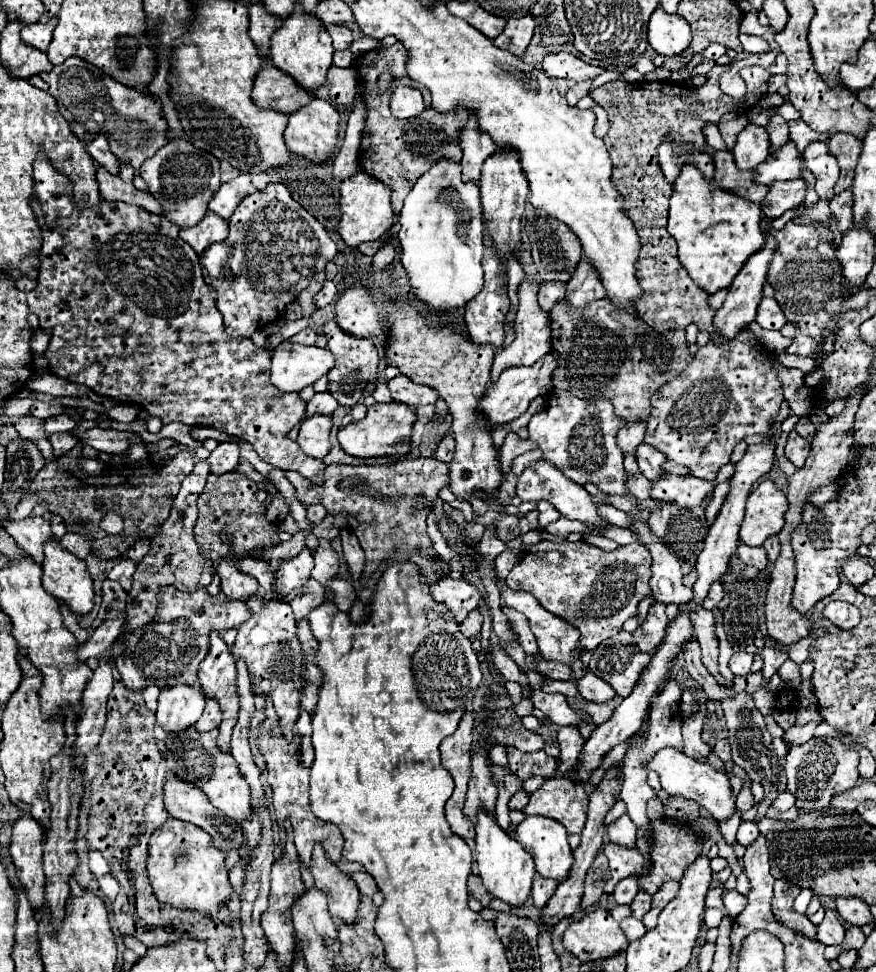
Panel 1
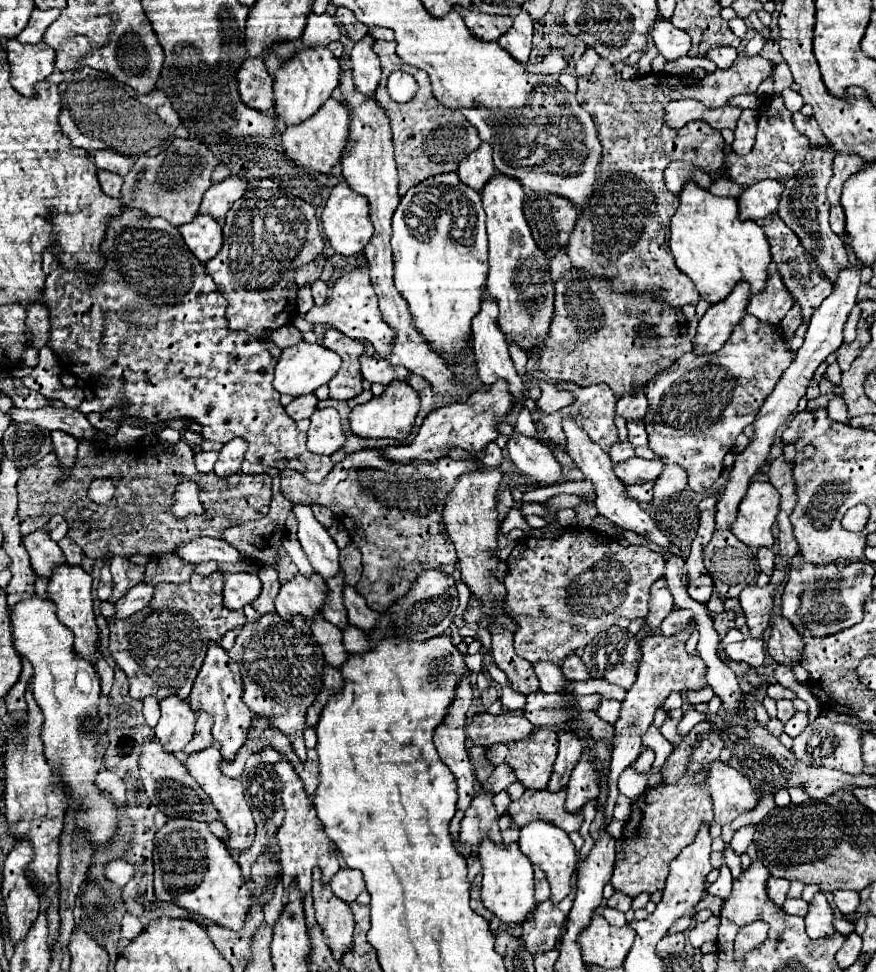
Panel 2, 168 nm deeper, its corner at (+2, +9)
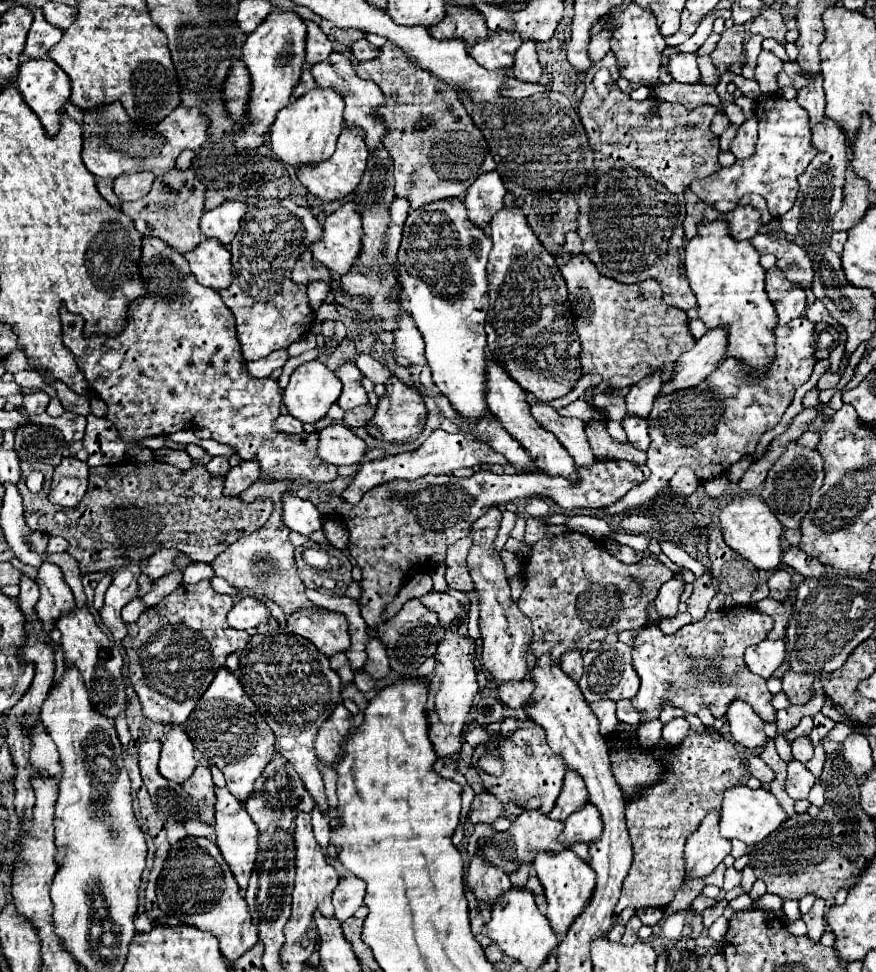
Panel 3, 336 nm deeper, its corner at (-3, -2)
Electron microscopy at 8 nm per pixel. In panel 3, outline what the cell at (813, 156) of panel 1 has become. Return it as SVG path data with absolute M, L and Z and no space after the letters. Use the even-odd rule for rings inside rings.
M816 76L816 80L810 80L808 86L798 90L798 104L804 104L804 108L810 114L810 124L818 124L824 118L824 90L822 90L822 76Z

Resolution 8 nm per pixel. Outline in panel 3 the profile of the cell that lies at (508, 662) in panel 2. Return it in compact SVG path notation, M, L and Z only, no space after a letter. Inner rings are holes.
M520 680L520 682L500 684L498 686L498 698L508 708L522 708L522 706L526 706L526 702L530 700L532 692L534 692L532 680Z

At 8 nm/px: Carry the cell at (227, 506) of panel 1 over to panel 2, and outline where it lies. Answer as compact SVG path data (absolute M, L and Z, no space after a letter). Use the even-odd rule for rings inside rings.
M183 439L175 445L159 443L159 445L135 445L127 449L109 449L109 447L93 447L91 441L81 441L75 457L75 465L69 469L71 477L67 481L57 479L59 461L53 453L45 455L35 465L21 471L17 481L19 493L19 517L35 517L45 511L51 515L59 513L69 523L69 537L83 549L83 553L91 559L103 557L129 557L135 553L143 555L161 555L175 553L177 545L183 545L195 537L215 537L221 539L223 531L231 525L241 525L247 521L255 521L265 517L271 503L271 477L269 475L243 475L235 473L231 477L217 477L211 473L211 489L207 489L207 497L201 497L201 505L205 509L203 515L191 515L185 519L175 519L171 513L171 493L175 485L197 477L193 447ZM151 451L151 453L141 453ZM35 467L55 467L53 473L35 471ZM147 467L147 473L143 473ZM107 477L115 485L115 495L109 505L97 505L87 499L87 489L93 479ZM79 509L93 509L91 521L83 523L79 519Z

